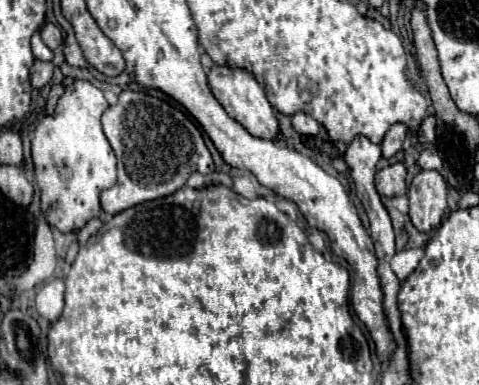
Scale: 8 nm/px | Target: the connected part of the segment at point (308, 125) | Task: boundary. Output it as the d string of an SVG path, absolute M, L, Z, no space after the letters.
M296 113L292 117L292 125L296 129L296 133L300 135L316 135L320 131L320 125L314 117L310 117L308 113Z

